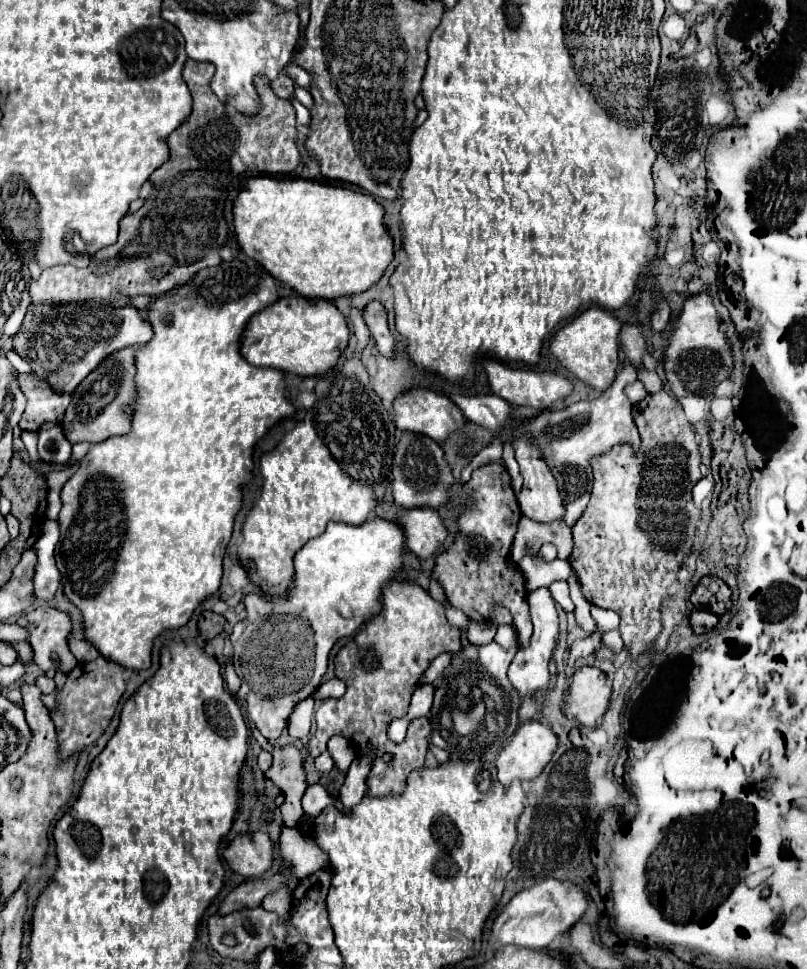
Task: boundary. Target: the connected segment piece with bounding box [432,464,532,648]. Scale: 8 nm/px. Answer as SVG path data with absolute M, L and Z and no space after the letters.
M486 464L472 472L466 492L472 494L472 500L466 500L468 510L458 520L460 532L454 540L454 546L436 558L432 580L444 588L446 600L454 608L462 610L472 622L490 624L496 604L510 610L520 648L528 648L532 622L528 614L526 582L520 568L510 560L510 546L522 516L510 486L510 474L502 464Z

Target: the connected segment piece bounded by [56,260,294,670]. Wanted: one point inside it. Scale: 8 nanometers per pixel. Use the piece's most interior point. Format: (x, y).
(145, 521)

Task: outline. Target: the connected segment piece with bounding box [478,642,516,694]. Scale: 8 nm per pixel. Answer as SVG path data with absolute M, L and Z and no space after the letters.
M496 642L484 644L484 646L480 646L480 650L478 650L482 670L490 676L490 680L492 680L504 694L510 694L510 690L512 690L506 672L508 672L508 666L510 666L510 660L512 660L514 652L516 652L516 648L510 650L510 652L506 652L506 650L504 650L500 644L496 644Z

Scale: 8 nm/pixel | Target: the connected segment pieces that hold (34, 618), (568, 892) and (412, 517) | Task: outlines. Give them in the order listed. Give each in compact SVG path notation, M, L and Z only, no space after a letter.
M36 608L16 622L30 630L28 642L34 650L34 664L44 672L54 670L66 674L78 664L68 648L72 620L66 612L58 612L56 608Z
M558 878L538 880L534 886L518 892L498 914L492 926L490 950L498 950L506 944L518 944L526 948L546 948L556 936L566 934L586 912L588 896L574 882L562 882Z
M420 508L412 512L402 510L398 520L400 524L404 524L404 530L408 532L408 550L422 560L434 558L448 538L448 528L444 526L436 510L430 508Z

